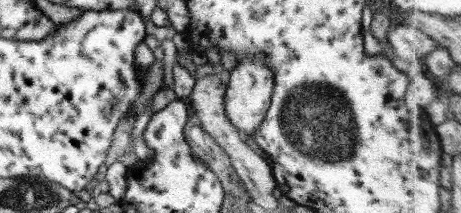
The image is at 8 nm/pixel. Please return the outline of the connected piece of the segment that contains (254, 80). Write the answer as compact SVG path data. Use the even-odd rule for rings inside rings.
M255 57L238 61L229 71L224 95L224 116L236 128L238 134L252 137L256 132L269 106L273 85L272 72L263 64L263 61Z

